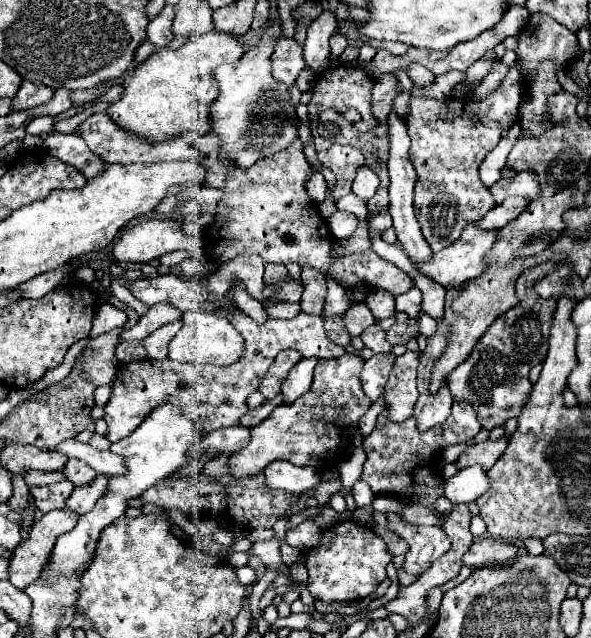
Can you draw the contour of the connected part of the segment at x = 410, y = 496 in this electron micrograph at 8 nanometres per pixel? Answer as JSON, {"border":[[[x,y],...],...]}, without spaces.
{"border":[[[454,401],[450,417],[442,425],[436,425],[434,429],[428,431],[418,431],[414,417],[402,423],[394,423],[388,419],[388,411],[382,411],[378,415],[374,431],[364,439],[364,449],[368,459],[364,463],[362,481],[366,481],[376,495],[402,497],[436,511],[434,503],[442,495],[442,485],[444,485],[444,477],[438,467],[440,449],[470,441],[478,435],[480,429],[482,427],[478,423],[474,405],[462,401]]]}

